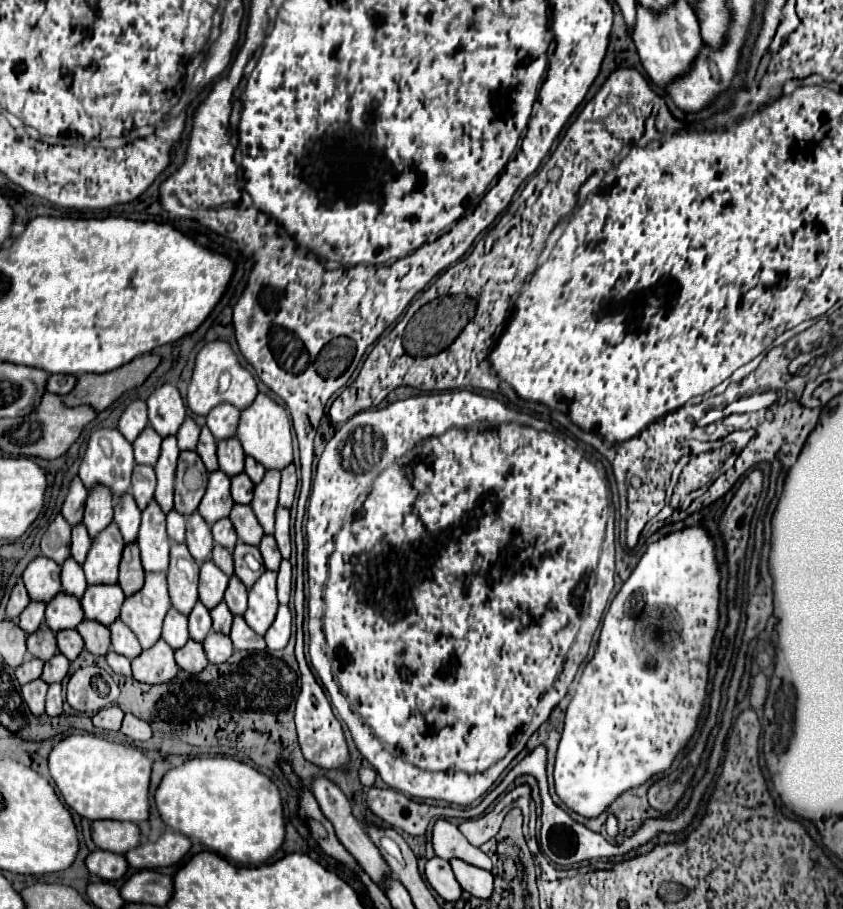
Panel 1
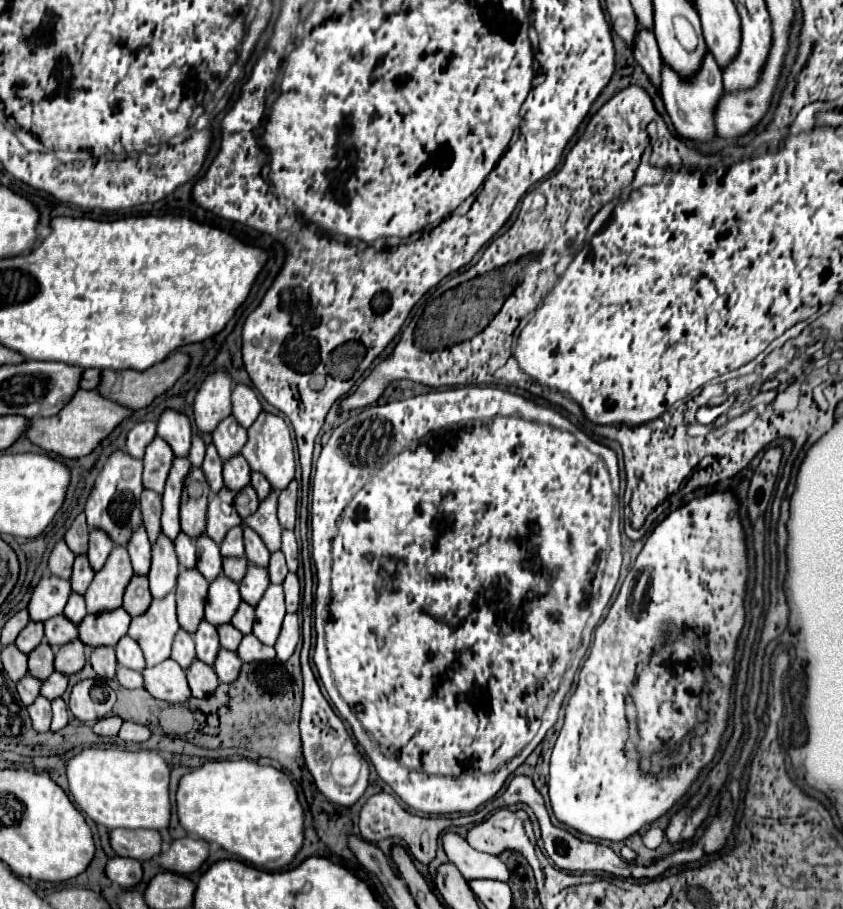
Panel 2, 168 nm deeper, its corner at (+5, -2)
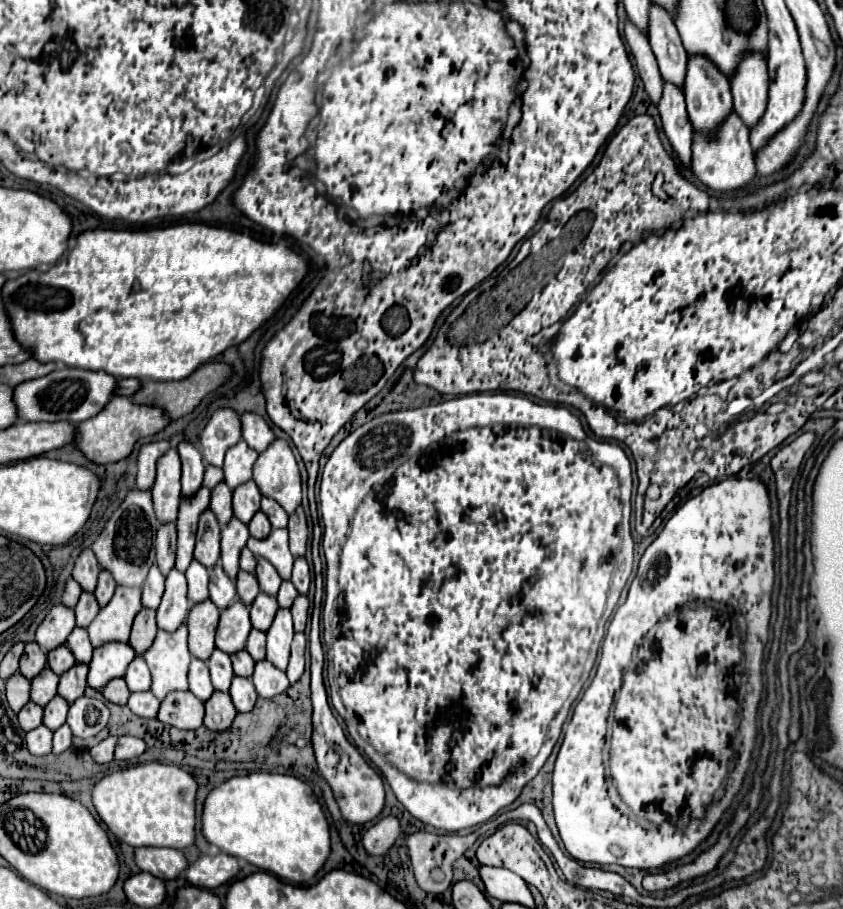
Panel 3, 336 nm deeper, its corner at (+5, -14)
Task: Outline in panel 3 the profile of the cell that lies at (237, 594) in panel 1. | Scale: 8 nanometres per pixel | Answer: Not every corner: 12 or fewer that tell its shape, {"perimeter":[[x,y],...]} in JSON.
{"perimeter":[[252,629],[246,651],[264,659],[264,631]]}

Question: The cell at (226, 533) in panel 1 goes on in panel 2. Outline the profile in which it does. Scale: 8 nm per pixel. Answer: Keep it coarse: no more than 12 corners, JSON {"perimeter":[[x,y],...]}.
{"perimeter":[[242,527],[228,531],[220,545],[224,557],[244,555]]}

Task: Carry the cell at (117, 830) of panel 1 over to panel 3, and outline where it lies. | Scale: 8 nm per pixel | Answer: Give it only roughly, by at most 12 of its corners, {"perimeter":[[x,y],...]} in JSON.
{"perimeter":[[136,847],[136,865],[160,879],[188,865],[178,849]]}

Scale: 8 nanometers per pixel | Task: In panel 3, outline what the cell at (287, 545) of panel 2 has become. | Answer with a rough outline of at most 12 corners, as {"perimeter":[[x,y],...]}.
{"perimeter":[[304,557],[294,559],[292,583],[306,595],[310,569]]}

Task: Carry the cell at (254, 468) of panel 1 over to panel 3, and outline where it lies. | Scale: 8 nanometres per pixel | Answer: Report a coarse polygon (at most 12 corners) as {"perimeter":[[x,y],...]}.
{"perimeter":[[262,497],[260,509],[272,527],[286,527],[286,513],[274,499]]}

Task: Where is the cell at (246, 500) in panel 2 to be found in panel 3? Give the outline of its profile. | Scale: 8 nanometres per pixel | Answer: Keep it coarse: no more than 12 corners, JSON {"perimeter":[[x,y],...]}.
{"perimeter":[[262,511],[250,519],[248,531],[264,539],[272,525]]}

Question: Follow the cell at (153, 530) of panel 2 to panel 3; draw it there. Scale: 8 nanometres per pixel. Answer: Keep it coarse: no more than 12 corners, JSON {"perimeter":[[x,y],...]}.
{"perimeter":[[176,525],[156,531],[156,563],[162,575],[174,567]]}

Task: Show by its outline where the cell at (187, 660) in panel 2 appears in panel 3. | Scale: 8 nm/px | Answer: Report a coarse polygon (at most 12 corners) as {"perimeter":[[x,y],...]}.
{"perimeter":[[192,659],[188,685],[198,699],[208,699],[214,687],[202,659]]}

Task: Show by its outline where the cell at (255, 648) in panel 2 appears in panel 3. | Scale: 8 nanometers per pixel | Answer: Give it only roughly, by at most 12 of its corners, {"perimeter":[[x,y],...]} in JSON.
{"perimeter":[[266,659],[256,661],[252,679],[258,695],[274,697],[290,687],[286,673]]}

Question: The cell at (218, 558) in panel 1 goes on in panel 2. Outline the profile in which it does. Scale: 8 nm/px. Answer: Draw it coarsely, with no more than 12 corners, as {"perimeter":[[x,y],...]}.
{"perimeter":[[226,557],[224,575],[240,583],[244,579],[246,557]]}

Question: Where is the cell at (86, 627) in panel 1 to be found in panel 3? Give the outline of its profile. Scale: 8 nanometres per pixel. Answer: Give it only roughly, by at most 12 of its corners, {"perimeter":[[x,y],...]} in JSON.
{"perimeter":[[112,679],[102,689],[108,701],[126,705],[130,691],[124,679]]}

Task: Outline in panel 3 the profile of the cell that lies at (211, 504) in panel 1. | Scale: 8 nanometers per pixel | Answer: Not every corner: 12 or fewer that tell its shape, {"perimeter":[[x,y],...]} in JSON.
{"perimeter":[[232,517],[222,527],[220,561],[230,579],[250,533]]}

